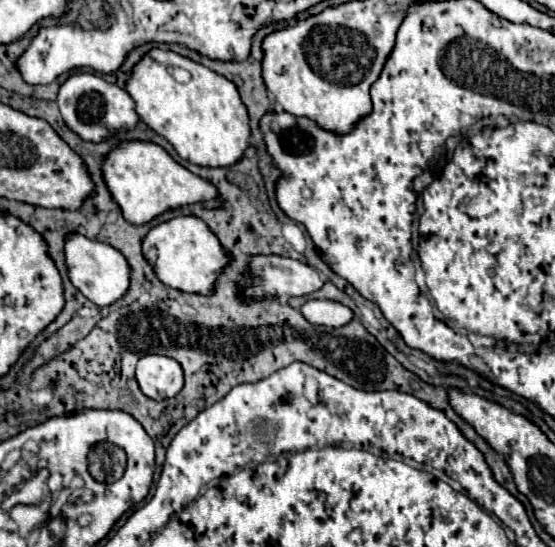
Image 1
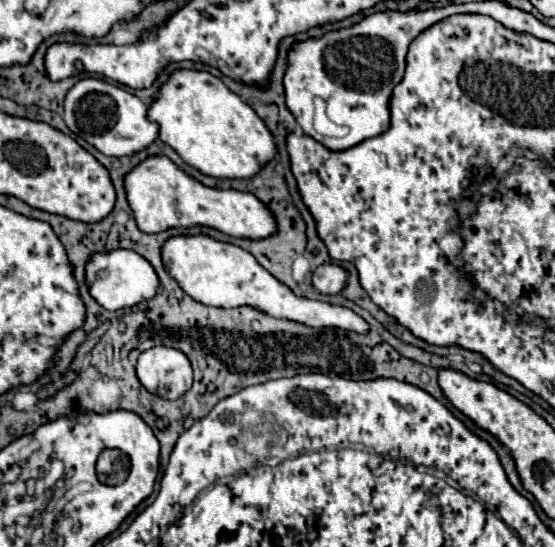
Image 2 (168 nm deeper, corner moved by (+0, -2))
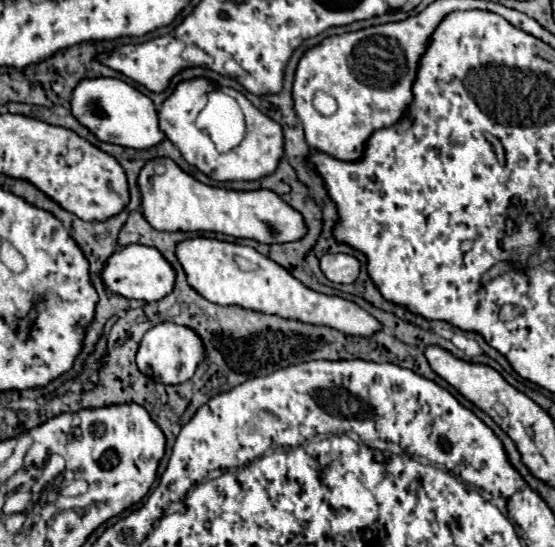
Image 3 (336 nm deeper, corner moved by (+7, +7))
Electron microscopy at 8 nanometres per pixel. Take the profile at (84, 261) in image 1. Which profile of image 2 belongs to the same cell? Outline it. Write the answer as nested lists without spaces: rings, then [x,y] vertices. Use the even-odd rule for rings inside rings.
[[[113,250],[107,254],[95,254],[87,262],[87,284],[91,296],[95,296],[95,300],[107,310],[121,310],[147,302],[155,298],[161,288],[155,268],[133,250]]]

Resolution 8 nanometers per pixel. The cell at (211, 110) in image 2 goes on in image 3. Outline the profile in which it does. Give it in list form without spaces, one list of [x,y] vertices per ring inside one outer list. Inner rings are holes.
[[[204,77],[180,81],[174,87],[172,95],[158,109],[160,131],[178,147],[178,151],[182,153],[182,157],[190,165],[198,167],[210,179],[216,179],[216,181],[254,181],[254,179],[270,175],[276,169],[276,165],[284,153],[282,127],[276,121],[268,119],[262,111],[258,111],[242,93],[230,89],[230,97],[234,97],[238,101],[238,105],[246,117],[246,135],[238,147],[230,149],[228,153],[220,153],[214,149],[214,143],[210,141],[210,137],[204,135],[196,127],[196,117],[204,109],[210,91],[212,91],[212,83]]]

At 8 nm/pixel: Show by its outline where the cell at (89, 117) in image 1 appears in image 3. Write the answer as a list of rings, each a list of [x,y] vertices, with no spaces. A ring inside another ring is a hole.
[[[82,79],[72,91],[70,111],[82,127],[86,127],[104,143],[114,143],[132,149],[148,149],[164,139],[164,133],[158,129],[154,103],[144,93],[120,79]]]

